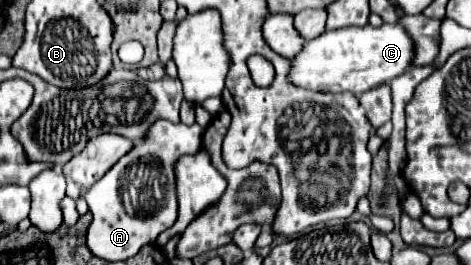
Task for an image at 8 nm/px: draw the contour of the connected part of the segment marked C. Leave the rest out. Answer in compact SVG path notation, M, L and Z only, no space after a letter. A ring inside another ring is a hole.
M383 22L379 28L363 26L363 28L341 28L333 32L323 32L319 38L309 40L293 58L293 70L289 78L293 84L317 92L351 92L355 96L377 88L381 84L391 82L401 76L415 58L415 42L407 34L407 30L395 22Z

